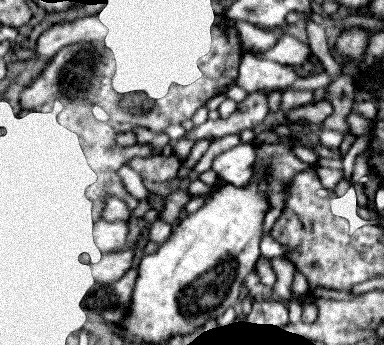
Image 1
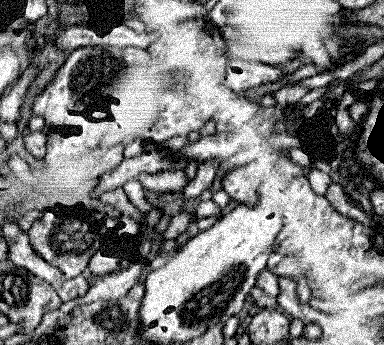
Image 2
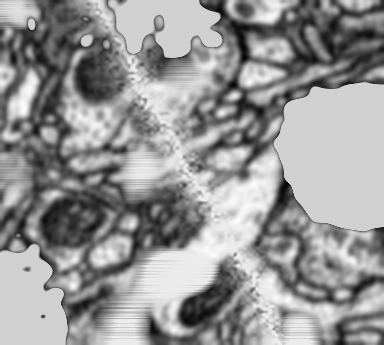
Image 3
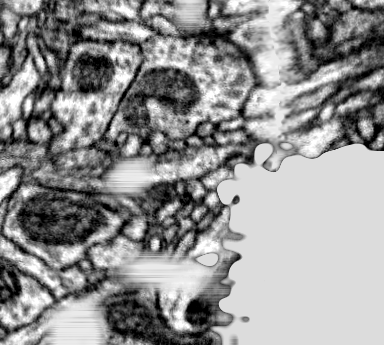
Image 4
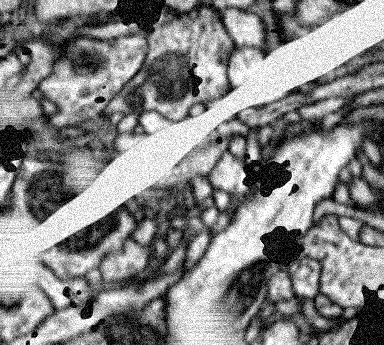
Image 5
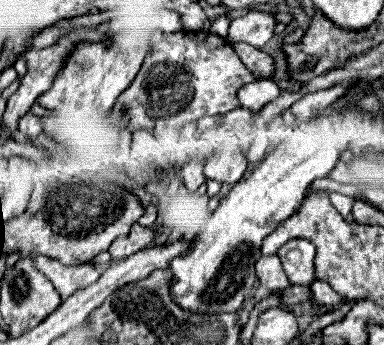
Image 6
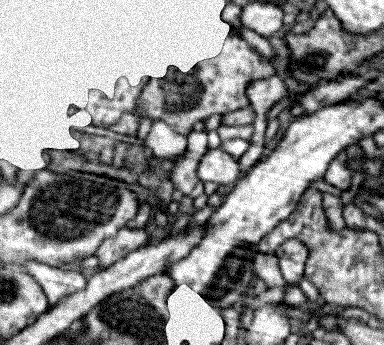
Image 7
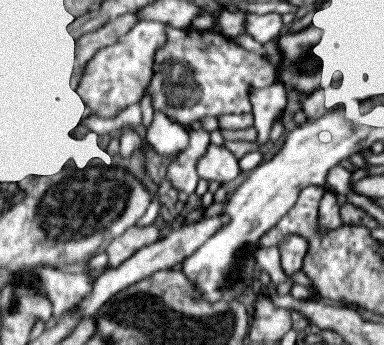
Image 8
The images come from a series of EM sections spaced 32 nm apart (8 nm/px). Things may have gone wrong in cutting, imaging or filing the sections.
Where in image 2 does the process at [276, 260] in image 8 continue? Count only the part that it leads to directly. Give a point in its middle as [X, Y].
[267, 281]

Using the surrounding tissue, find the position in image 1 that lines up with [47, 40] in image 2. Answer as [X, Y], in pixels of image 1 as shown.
[33, 45]

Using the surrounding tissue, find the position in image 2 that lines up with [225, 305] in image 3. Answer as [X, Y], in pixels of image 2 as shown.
[233, 302]

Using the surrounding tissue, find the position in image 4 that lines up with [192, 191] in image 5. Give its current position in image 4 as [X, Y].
[184, 192]

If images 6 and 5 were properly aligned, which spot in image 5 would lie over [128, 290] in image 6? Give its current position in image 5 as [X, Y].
[126, 323]

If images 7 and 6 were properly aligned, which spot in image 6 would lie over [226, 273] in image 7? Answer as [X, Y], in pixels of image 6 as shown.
[228, 275]

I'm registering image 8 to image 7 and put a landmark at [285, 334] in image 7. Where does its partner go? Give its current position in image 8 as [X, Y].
[286, 329]

